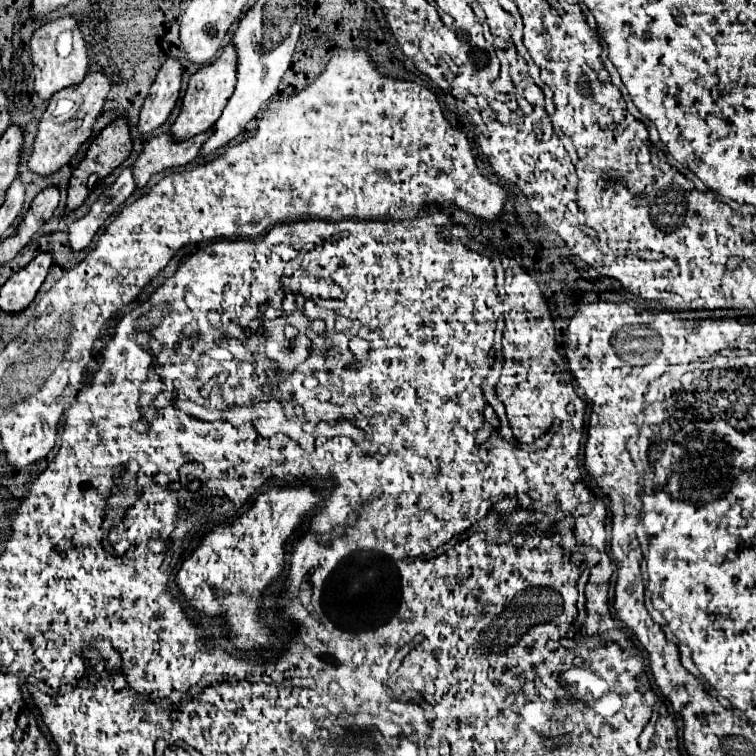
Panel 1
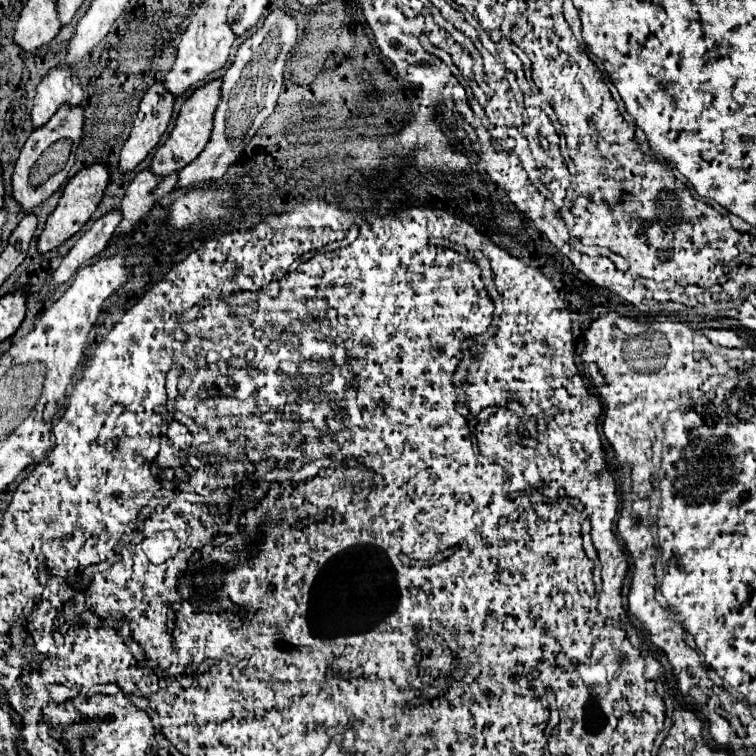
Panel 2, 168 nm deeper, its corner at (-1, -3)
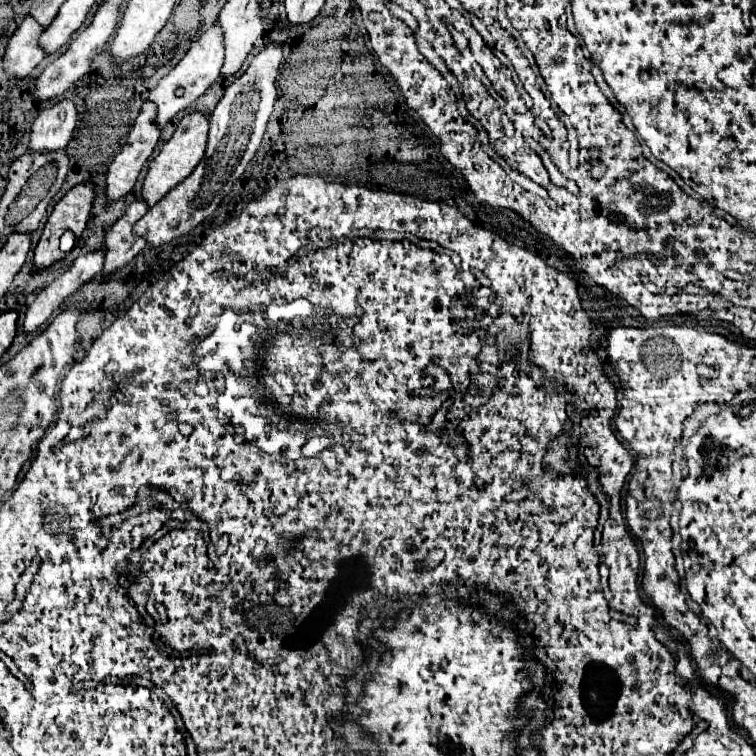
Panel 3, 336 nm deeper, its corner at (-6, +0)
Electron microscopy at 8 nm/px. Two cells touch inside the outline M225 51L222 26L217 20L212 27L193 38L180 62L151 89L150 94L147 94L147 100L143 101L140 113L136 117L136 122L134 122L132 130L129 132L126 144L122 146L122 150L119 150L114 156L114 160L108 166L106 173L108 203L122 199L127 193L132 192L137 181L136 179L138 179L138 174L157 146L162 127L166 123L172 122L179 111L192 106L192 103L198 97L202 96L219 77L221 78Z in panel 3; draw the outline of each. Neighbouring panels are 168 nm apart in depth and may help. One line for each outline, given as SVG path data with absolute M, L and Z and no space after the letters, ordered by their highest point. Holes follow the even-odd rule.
M219 20L212 27L209 27L208 30L204 30L203 33L193 38L180 62L151 89L150 94L147 94L147 100L152 101L157 106L158 111L157 116L155 116L155 124L159 125L159 128L162 128L168 122L172 122L174 116L179 111L192 106L192 103L198 97L202 96L219 77L221 78L225 51L223 30Z
M144 100L140 113L136 117L136 122L129 132L126 144L122 146L122 150L114 156L114 160L110 162L106 173L106 196L108 203L122 199L127 193L132 192L133 187L138 179L138 174L143 169L146 162L152 155L157 146L158 139L160 139L160 132L162 128L155 124L155 116L157 116L157 106L149 100Z

